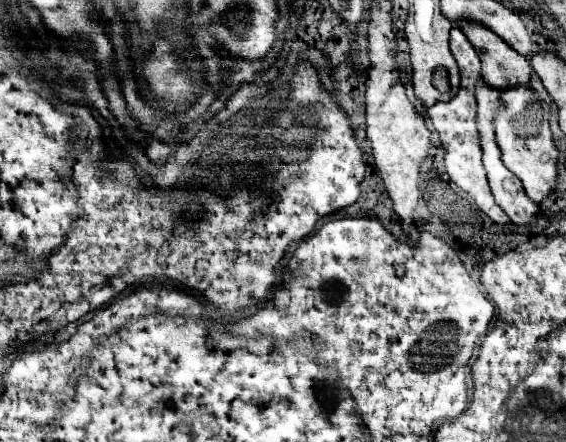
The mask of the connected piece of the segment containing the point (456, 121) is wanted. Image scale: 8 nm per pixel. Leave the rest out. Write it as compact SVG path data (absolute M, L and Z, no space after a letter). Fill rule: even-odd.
M459 27L451 29L449 47L451 47L451 53L453 53L459 69L461 69L461 89L451 101L437 103L437 105L429 107L429 113L427 108L427 117L431 119L434 127L430 132L431 145L429 145L429 151L431 149L443 149L443 163L447 167L447 173L449 173L451 181L457 183L463 191L467 191L475 199L479 209L485 215L489 215L497 225L507 225L511 219L495 203L493 193L491 193L489 183L487 183L485 167L481 163L481 143L479 143L479 129L477 129L477 101L475 101L475 81L481 75L479 73L481 63L479 63L479 57L475 55L475 49L469 43L469 39L461 33ZM441 145L443 145L443 148Z

